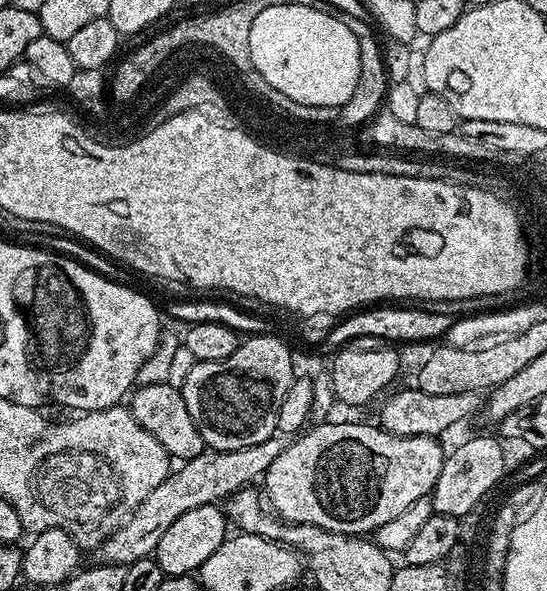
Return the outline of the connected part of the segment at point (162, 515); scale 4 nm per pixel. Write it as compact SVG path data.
M277 434L266 438L266 442L258 442L258 446L246 446L242 450L225 452L205 450L198 454L198 458L183 461L177 472L175 469L158 486L154 486L154 490L132 511L132 515L115 534L107 536L100 543L94 552L94 556L97 556L95 559L106 564L127 566L152 556L158 542L162 542L162 534L166 534L170 525L182 518L186 510L198 510L198 506L207 504L219 505L241 488L255 485L268 471L274 458L278 458L278 454L282 454L282 450L286 450L288 446L289 441L283 435Z

